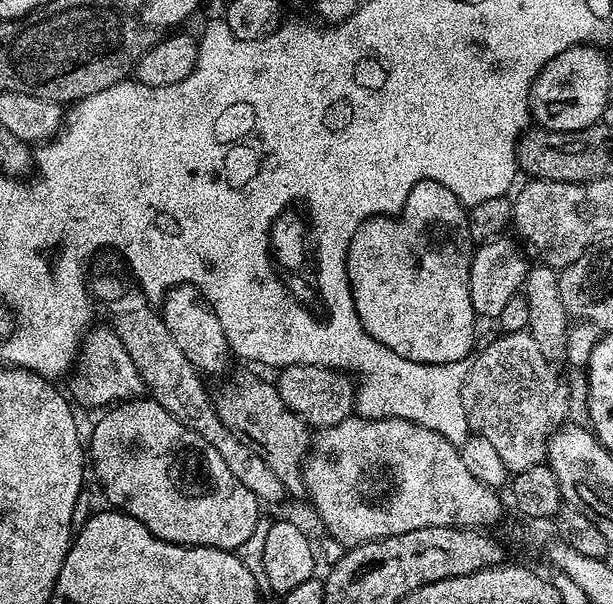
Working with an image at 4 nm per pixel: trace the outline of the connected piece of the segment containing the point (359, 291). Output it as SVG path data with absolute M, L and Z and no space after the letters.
M411 199L407 202L405 218L412 219L412 217L423 222L423 227L427 227L427 231L431 231L431 235L435 235L435 243L431 243L431 239L427 239L427 247L431 247L431 255L427 255L427 259L415 259L415 267L411 267L411 255L415 255L415 251L407 251L407 255L403 255L403 251L391 251L391 259L395 259L395 263L399 263L399 259L403 259L403 263L407 263L407 267L403 267L403 271L399 271L399 279L395 279L395 271L391 271L391 279L387 279L387 275L383 275L383 271L387 271L387 267L391 267L391 263L387 263L387 259L379 259L379 263L383 263L383 267L379 267L379 263L371 263L371 267L367 267L367 271L363 271L363 263L367 263L367 259L359 259L359 247L348 247L345 264L346 279L351 285L353 301L356 303L357 313L360 315L360 321L365 330L382 347L387 347L393 353L415 363L459 362L468 358L475 347L477 316L470 297L471 267L468 263L468 252L463 252L460 245L443 247L443 243L439 243L439 231L448 231L449 225L460 225L455 218L455 208L448 206L444 209L442 205L421 204L419 201Z

